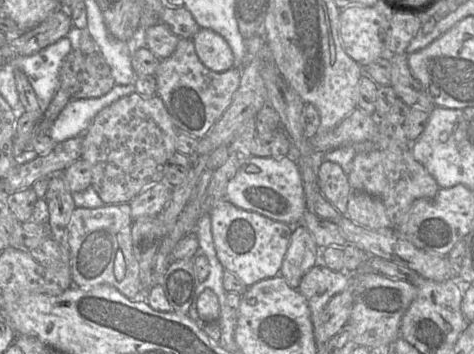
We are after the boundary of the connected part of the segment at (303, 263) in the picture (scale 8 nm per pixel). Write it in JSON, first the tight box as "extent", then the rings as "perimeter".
{"extent":[279,225,317,289],"perimeter":[[[295,225],[279,273],[290,287],[298,289],[302,277],[315,265],[317,249],[308,229]]]}

